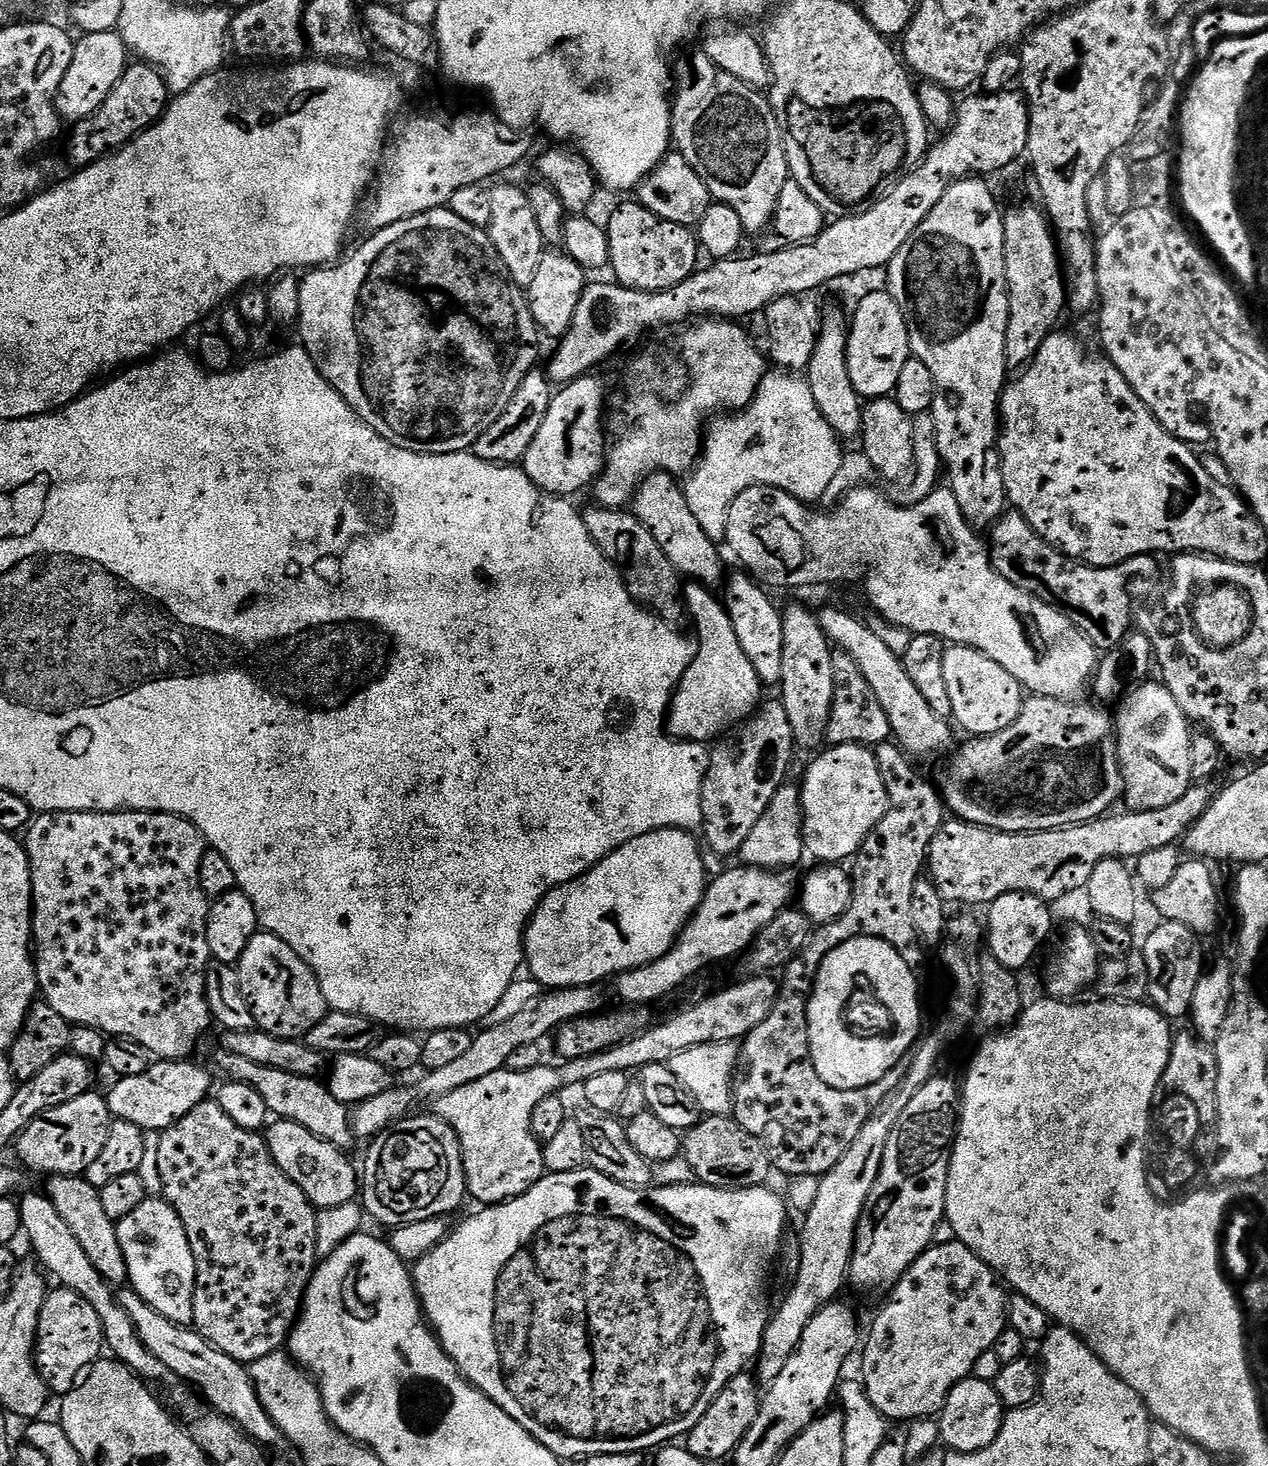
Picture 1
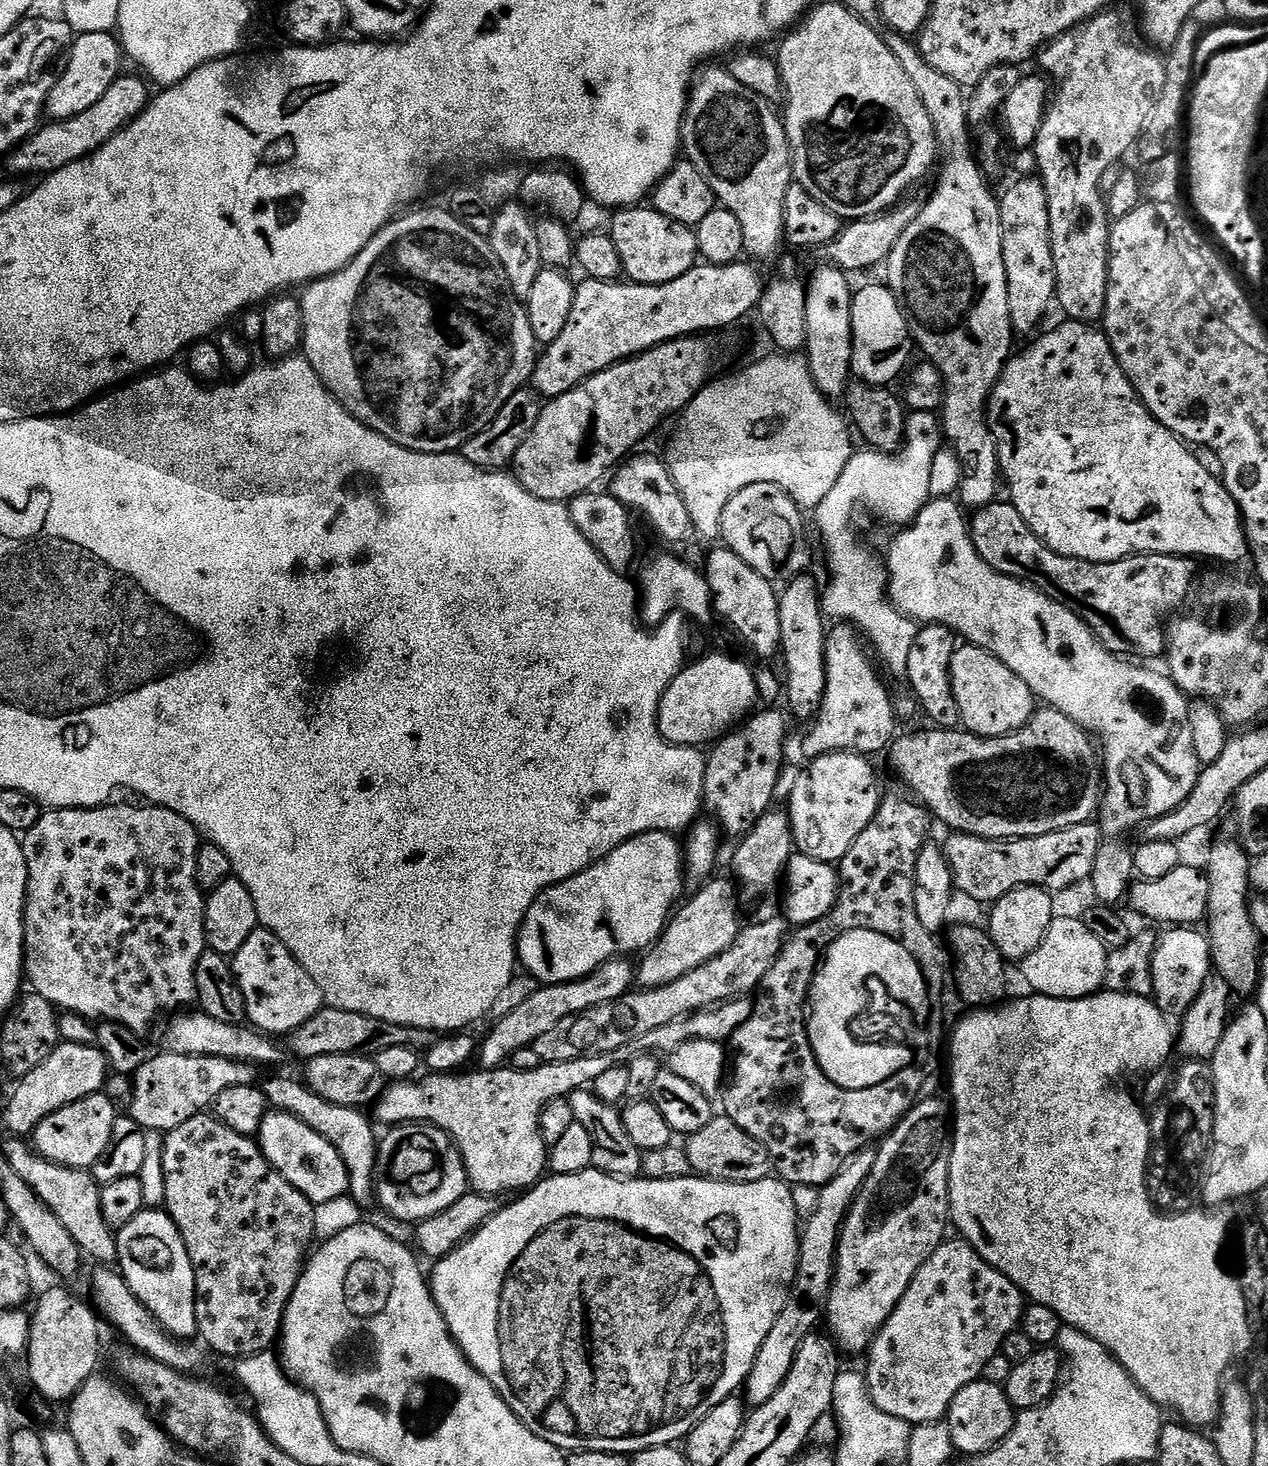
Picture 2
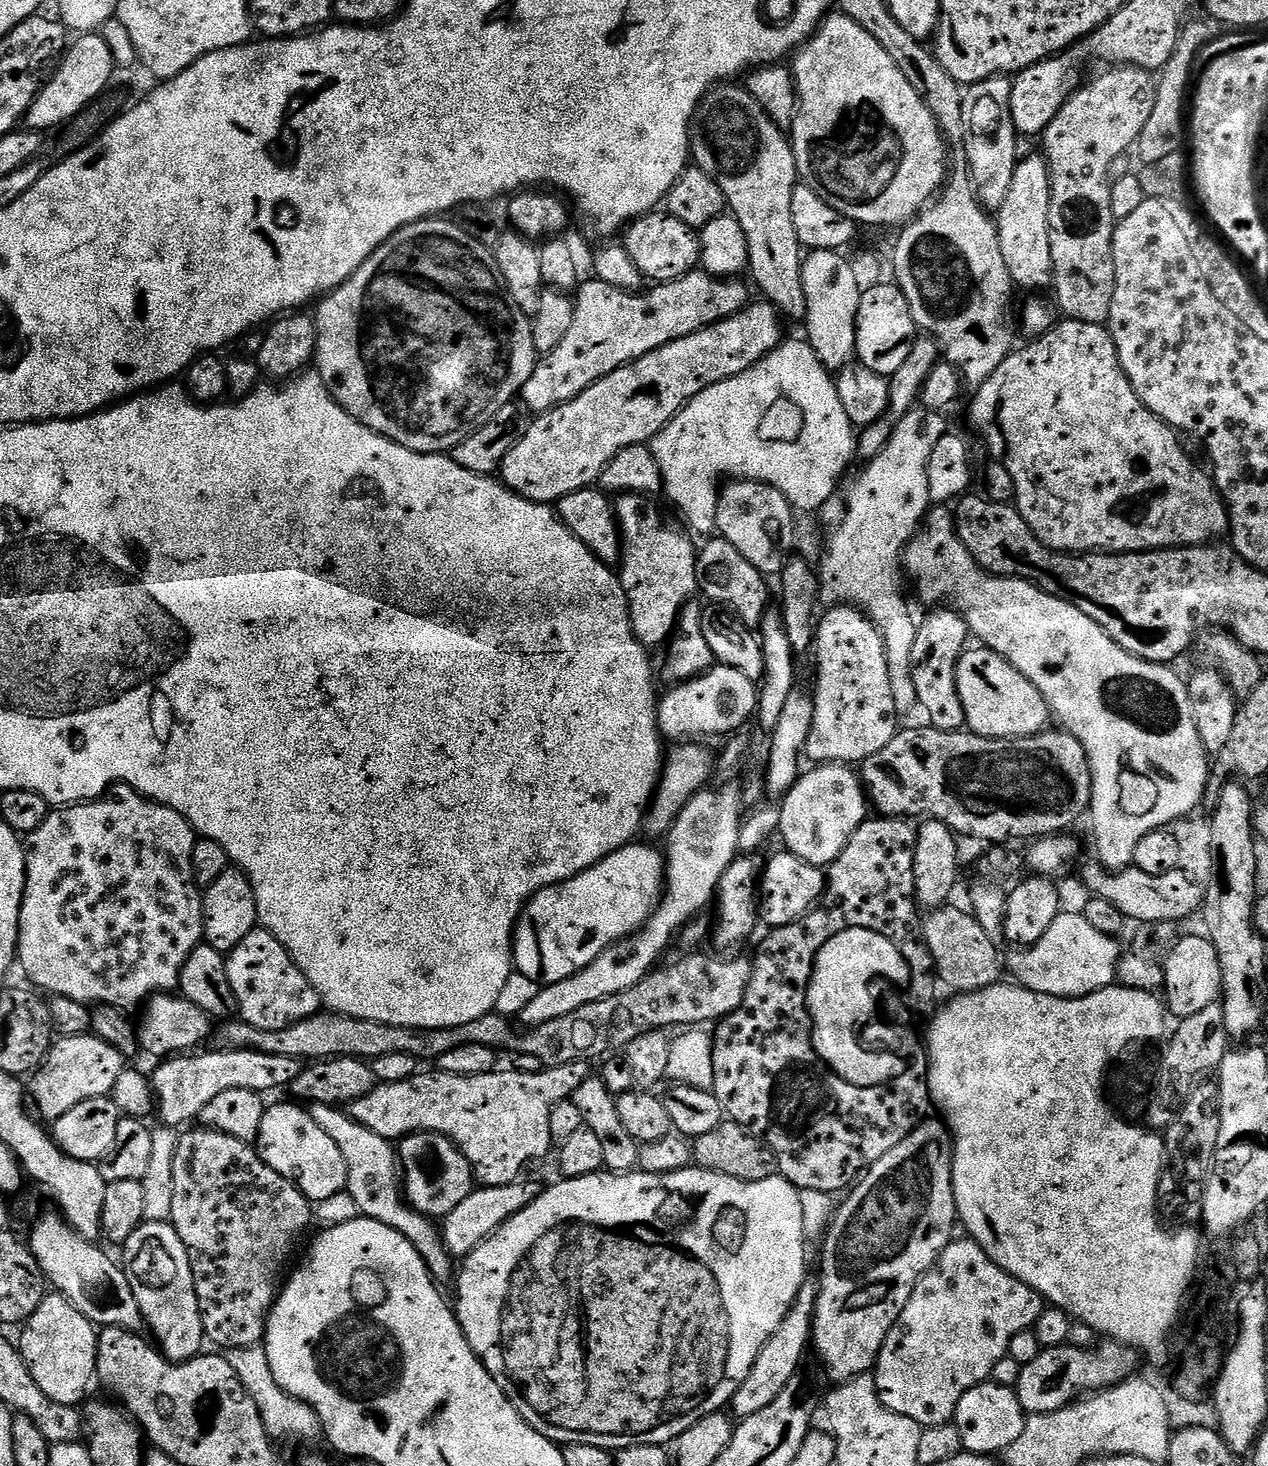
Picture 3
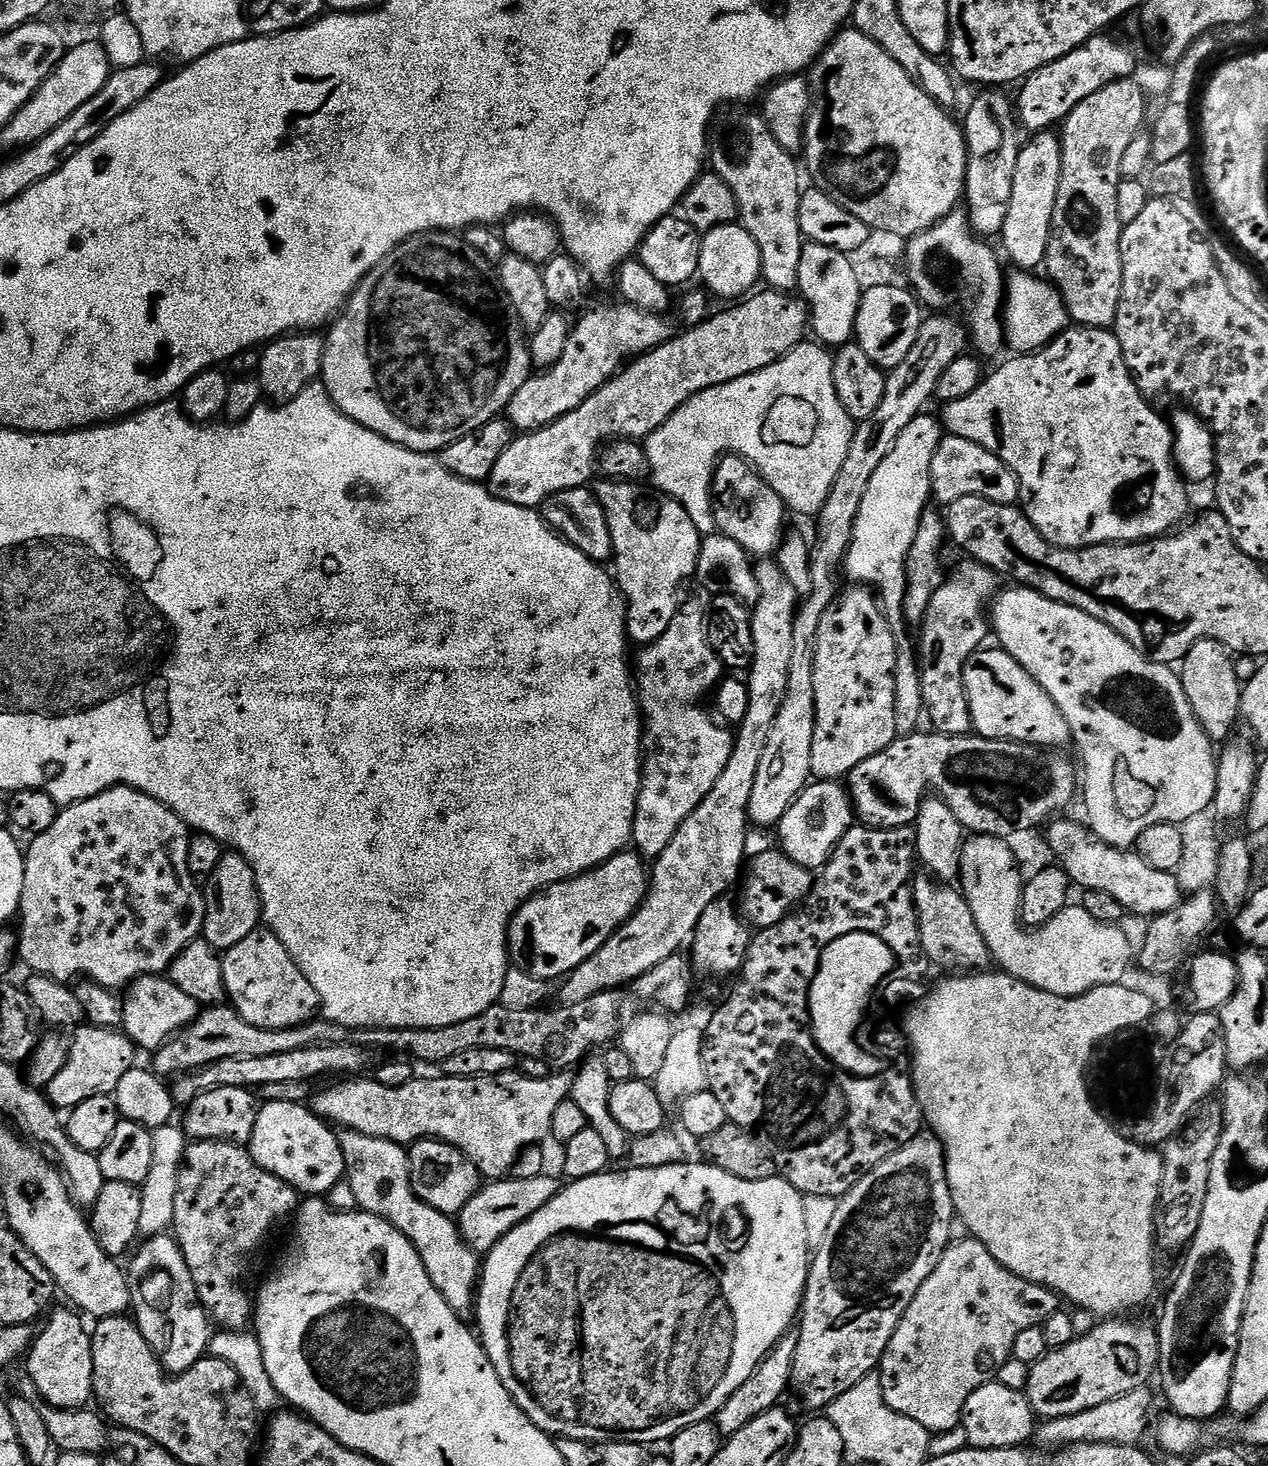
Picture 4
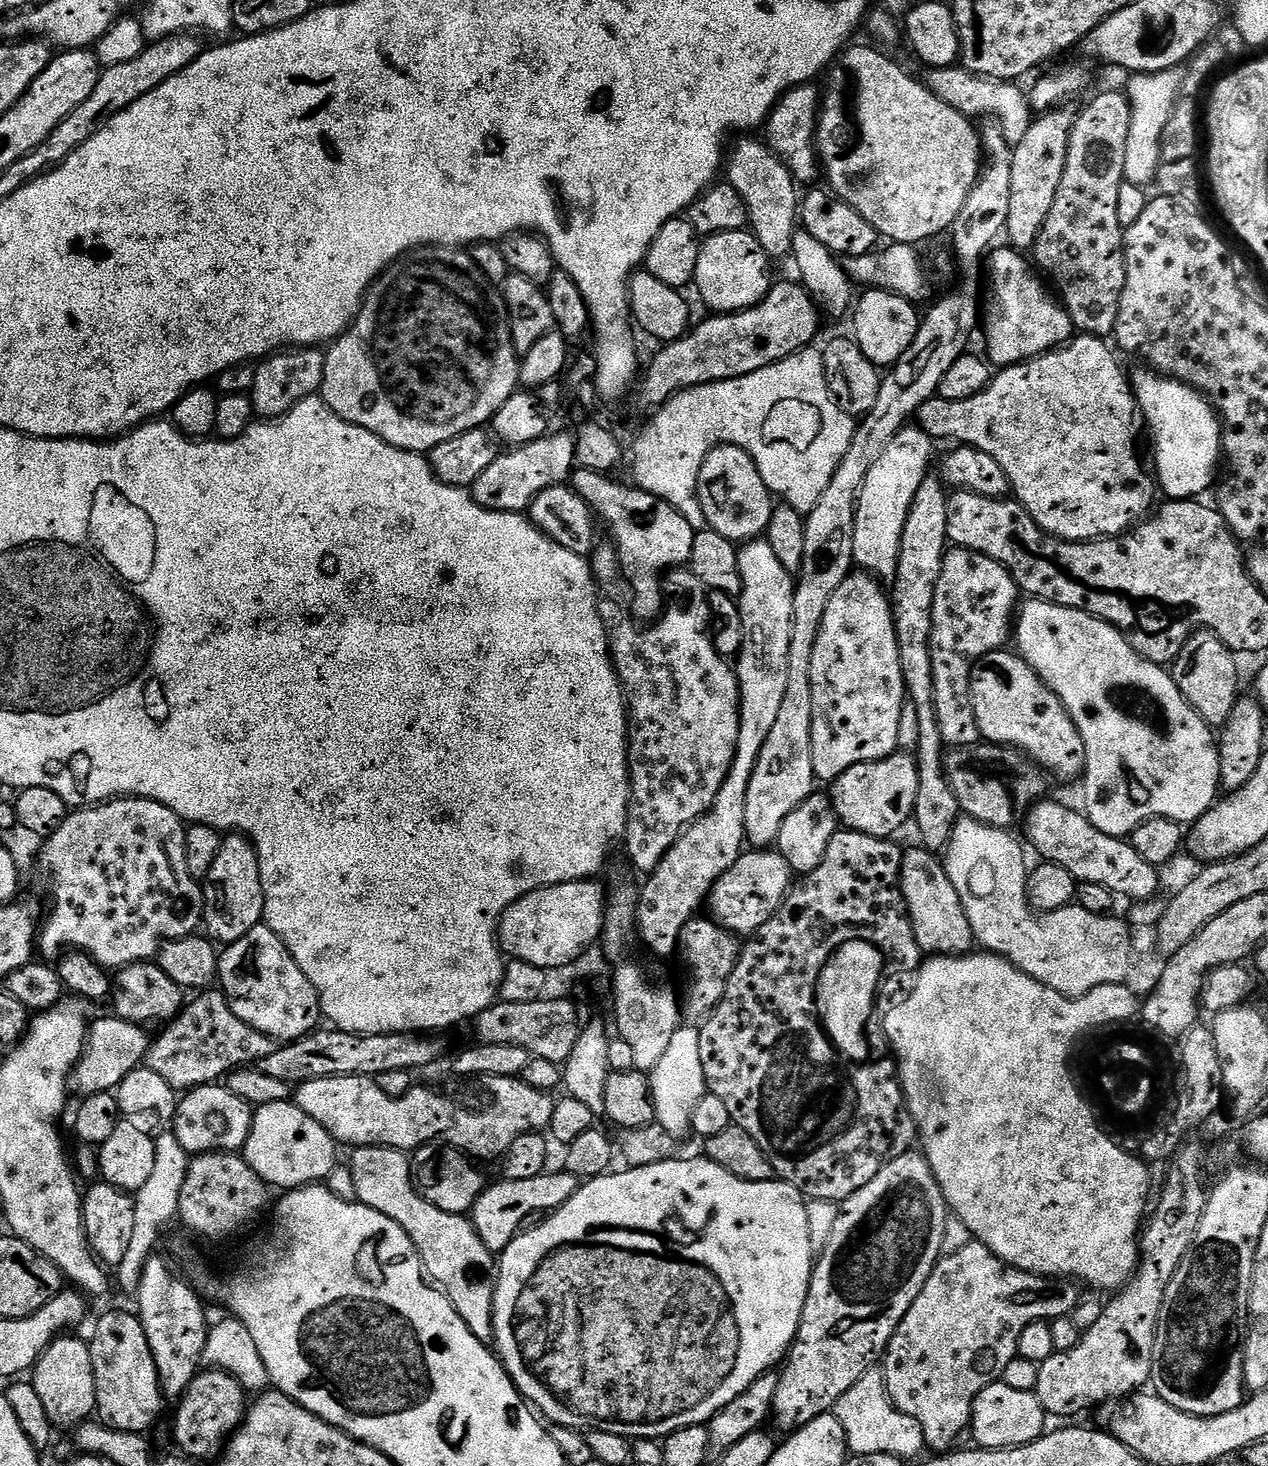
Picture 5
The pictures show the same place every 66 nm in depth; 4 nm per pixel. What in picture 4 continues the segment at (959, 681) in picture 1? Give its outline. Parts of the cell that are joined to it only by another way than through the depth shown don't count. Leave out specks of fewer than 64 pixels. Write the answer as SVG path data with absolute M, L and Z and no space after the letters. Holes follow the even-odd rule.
M988 646L969 658L964 667L964 689L968 695L975 735L987 740L1014 740L1018 744L1034 744L1045 750L1064 750L1072 744L1072 731L1066 718L1062 718L1062 710L1054 706L1054 698L1050 698L1050 694L1038 686L1036 679L1003 648Z

